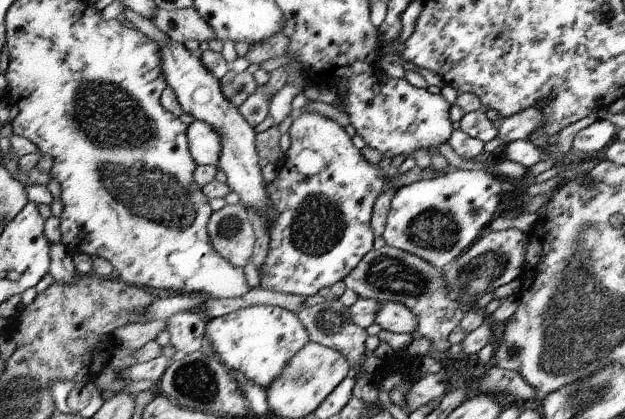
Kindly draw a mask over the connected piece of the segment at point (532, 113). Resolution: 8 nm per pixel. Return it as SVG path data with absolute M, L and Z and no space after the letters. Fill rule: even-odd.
M530 107L518 114L500 119L500 128L497 129L497 136L507 145L510 141L527 139L528 135L536 129L545 125L542 109Z

